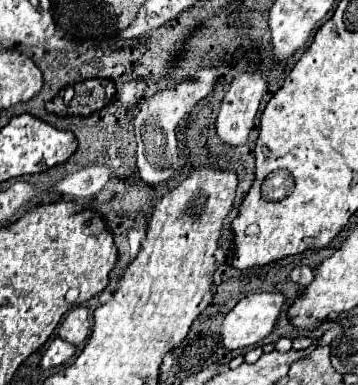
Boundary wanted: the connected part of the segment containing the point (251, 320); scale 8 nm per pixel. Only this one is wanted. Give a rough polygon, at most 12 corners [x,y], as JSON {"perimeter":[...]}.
{"perimeter":[[252,293],[222,323],[226,349],[268,337],[286,295]]}

